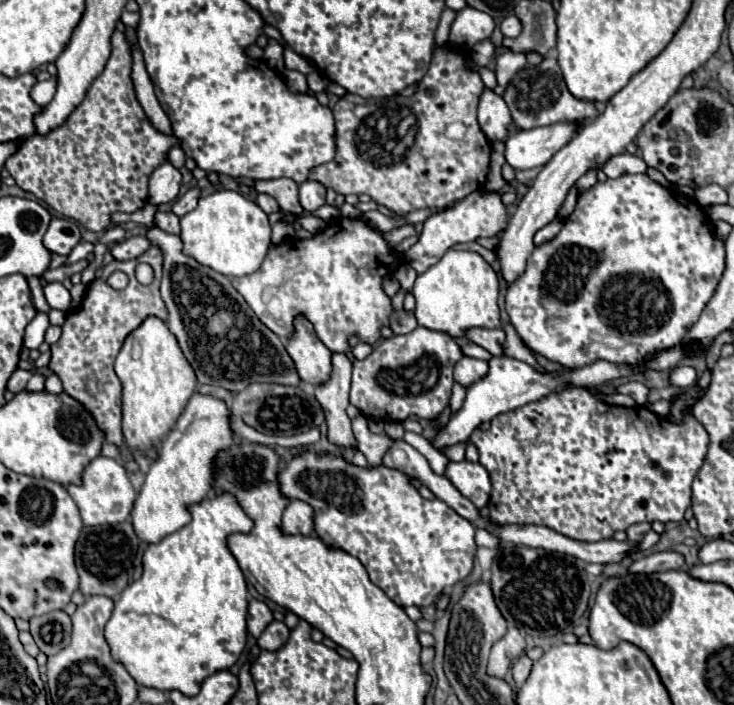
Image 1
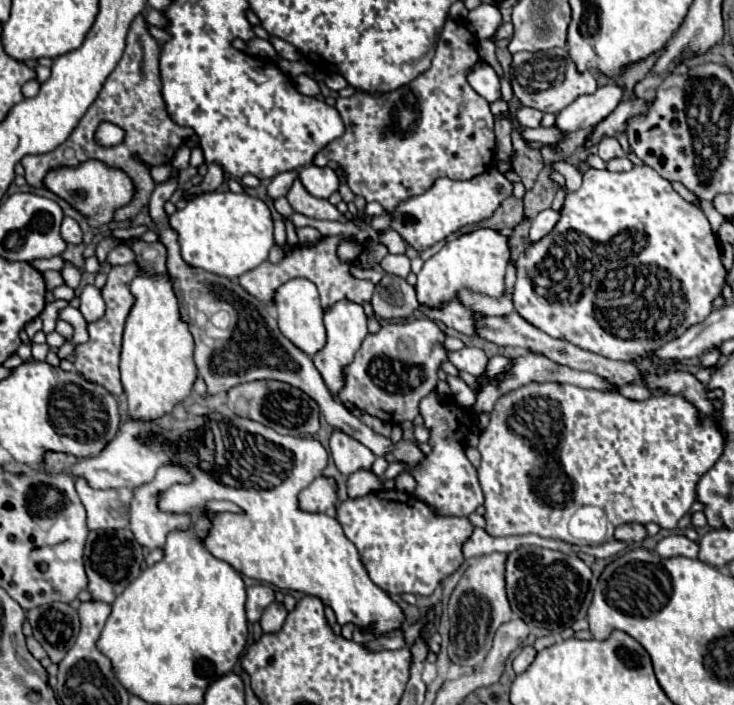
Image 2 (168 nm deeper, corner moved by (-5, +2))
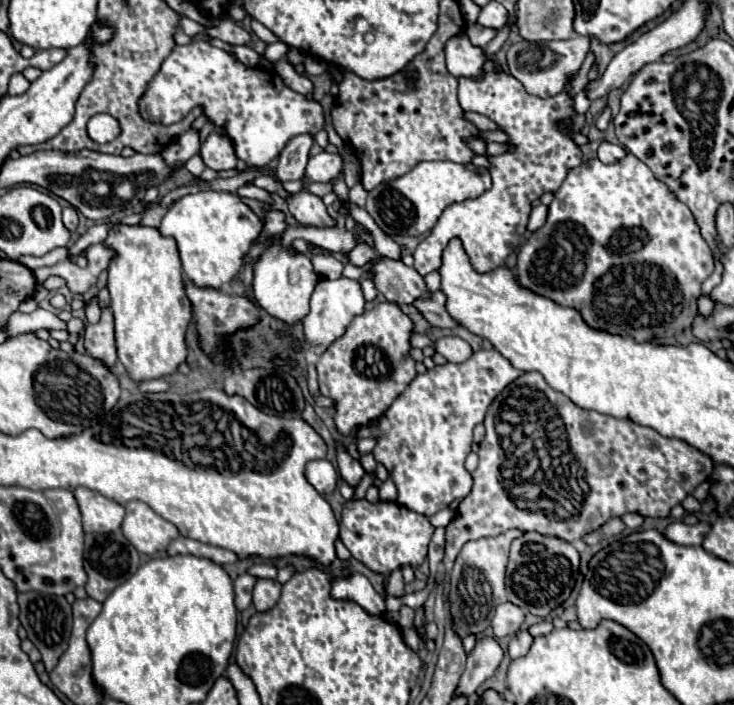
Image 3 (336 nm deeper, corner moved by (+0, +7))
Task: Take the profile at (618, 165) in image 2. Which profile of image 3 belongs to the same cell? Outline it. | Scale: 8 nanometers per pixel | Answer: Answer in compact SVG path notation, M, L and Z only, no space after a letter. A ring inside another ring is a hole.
M603 141L599 145L599 159L603 163L615 163L615 161L621 161L625 157L625 151L621 145L613 145L613 143L607 143Z

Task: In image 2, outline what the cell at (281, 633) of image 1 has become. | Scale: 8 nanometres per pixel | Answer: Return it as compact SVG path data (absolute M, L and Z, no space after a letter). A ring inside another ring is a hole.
M272 602L264 610L264 614L260 618L260 626L262 626L264 632L280 632L282 624L286 622L286 616L288 616L288 612L284 610L284 606L278 604L278 602Z

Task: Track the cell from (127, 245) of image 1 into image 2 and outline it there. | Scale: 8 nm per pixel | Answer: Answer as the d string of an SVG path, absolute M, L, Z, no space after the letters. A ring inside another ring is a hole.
M116 246L116 248L112 248L110 250L110 254L108 254L108 262L112 264L112 266L122 266L122 264L130 264L130 262L134 262L136 260L136 256L134 256L134 252L132 252L132 248L130 246Z

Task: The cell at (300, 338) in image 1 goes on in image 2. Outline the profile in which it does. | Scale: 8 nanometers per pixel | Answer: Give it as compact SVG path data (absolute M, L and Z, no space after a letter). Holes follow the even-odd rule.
M294 278L276 290L274 302L278 312L280 332L308 356L314 356L314 352L320 352L322 344L326 344L326 328L322 324L322 308L320 308L316 286L306 278Z

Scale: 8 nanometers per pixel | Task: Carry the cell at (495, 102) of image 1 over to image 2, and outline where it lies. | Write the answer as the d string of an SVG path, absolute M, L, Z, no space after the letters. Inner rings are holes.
M478 62L476 68L472 70L472 74L468 76L470 86L488 102L496 102L502 98L500 94L500 82L498 82L498 74L494 72L494 68L486 62Z

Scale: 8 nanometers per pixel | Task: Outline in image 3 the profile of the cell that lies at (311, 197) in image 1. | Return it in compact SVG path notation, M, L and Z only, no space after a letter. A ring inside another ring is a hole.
M321 151L319 155L311 155L309 157L309 165L307 165L307 179L309 181L321 181L327 183L333 177L337 177L343 169L343 159L339 153L327 153Z

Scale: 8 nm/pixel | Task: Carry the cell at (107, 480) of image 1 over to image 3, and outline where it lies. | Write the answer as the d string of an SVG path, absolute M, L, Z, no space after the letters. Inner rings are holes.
M77 487L73 493L75 493L75 499L77 499L81 515L83 515L85 533L119 531L121 521L125 517L125 509L119 503L115 503L87 487Z

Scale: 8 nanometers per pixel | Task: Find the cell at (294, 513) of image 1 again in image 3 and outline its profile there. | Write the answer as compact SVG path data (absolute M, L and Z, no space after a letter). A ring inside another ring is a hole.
M317 459L307 463L307 479L321 493L333 493L337 487L337 469L327 459Z

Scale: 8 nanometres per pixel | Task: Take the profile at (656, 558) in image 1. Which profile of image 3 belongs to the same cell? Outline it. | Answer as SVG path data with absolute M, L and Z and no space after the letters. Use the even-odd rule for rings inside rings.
M675 521L667 527L665 537L677 545L701 545L705 535L711 531L711 525L699 521L695 525L685 525L683 521Z

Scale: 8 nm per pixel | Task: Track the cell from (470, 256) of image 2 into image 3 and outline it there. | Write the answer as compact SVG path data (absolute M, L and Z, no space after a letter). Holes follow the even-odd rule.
M487 57L481 79L459 79L459 103L465 111L477 111L489 117L497 129L509 135L509 145L513 151L501 153L489 159L489 173L493 185L489 191L479 195L477 199L465 199L461 203L451 203L437 219L431 233L417 245L415 269L419 275L429 271L437 271L441 265L441 253L449 239L459 237L463 247L473 263L473 267L481 273L487 273L503 263L507 255L513 251L513 245L519 245L519 231L527 229L527 219L531 213L531 201L541 197L543 193L557 193L569 169L581 165L581 149L573 141L573 133L579 133L585 127L585 115L575 113L573 97L569 95L571 79L565 85L561 95L553 95L549 99L529 95L523 85L513 79L513 75L499 71L499 63ZM561 121L571 121L569 131L559 127Z

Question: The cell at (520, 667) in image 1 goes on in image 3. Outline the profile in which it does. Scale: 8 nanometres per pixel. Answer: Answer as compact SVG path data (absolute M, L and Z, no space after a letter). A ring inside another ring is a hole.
M525 629L517 631L517 635L509 643L509 655L511 655L511 659L523 657L529 651L531 643L533 643L533 637L529 635L529 631L525 631Z

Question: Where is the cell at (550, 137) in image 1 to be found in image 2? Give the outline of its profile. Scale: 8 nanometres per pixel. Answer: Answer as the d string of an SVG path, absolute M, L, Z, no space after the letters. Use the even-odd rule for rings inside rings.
M608 84L596 90L596 94L580 96L574 104L564 108L556 116L554 128L562 134L570 134L582 128L592 128L604 120L622 100L622 90L616 84Z

